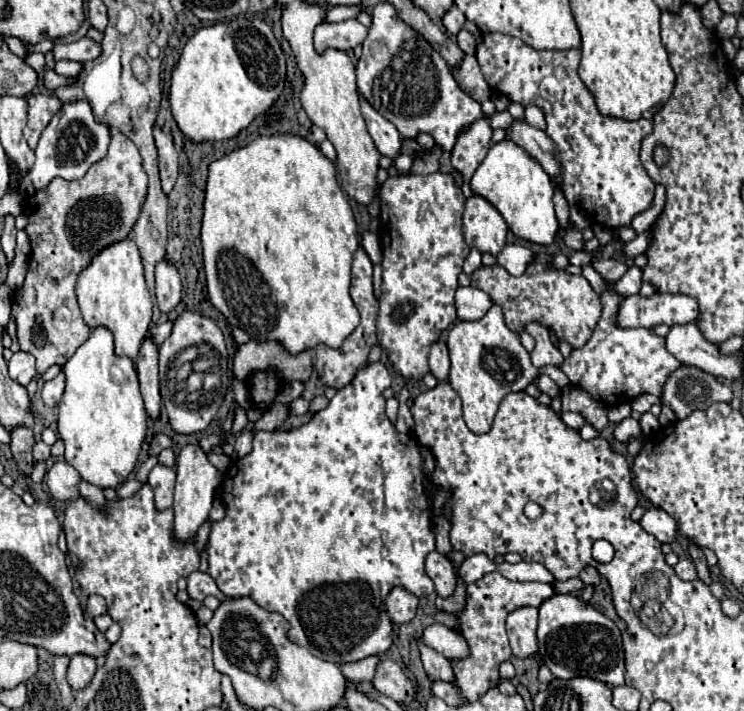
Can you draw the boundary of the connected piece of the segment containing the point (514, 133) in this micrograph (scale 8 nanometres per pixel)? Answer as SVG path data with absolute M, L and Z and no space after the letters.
M515 119L505 131L511 141L515 141L519 147L523 147L531 157L535 157L541 163L541 167L549 173L551 179L559 181L561 167L559 167L559 161L555 155L555 145L547 137L545 131L533 129L523 119Z

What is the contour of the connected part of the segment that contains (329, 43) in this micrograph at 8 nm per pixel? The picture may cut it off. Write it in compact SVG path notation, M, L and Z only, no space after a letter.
M347 19L341 23L325 21L315 27L315 51L323 53L329 47L347 51L363 43L365 37L367 37L367 27L361 25L357 19Z

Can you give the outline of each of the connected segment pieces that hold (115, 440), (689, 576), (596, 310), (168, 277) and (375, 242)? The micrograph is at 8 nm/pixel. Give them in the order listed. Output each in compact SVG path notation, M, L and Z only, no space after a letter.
M97 327L63 365L63 373L65 393L59 401L59 437L65 443L65 459L87 483L115 489L133 471L147 433L147 413L133 361L115 355L113 333Z
M679 559L679 563L675 565L675 573L679 579L683 581L693 581L697 579L697 573L695 573L695 565L691 559Z
M539 253L533 265L521 277L513 277L501 265L479 267L471 275L471 283L485 291L495 305L501 305L505 315L505 325L513 333L521 333L523 327L531 321L537 321L545 327L551 327L561 341L567 341L571 347L581 347L589 341L599 317L601 301L595 289L583 275L569 275L565 271L555 271L551 267L552 255Z
M165 259L159 261L155 269L155 285L157 285L155 287L157 305L163 313L169 313L181 301L181 289L183 289L175 265L171 265Z
M365 231L365 233L361 236L361 245L363 245L363 249L367 251L367 255L369 255L369 259L371 259L373 263L379 263L379 261L381 261L379 239L377 239L377 235L375 235L375 233Z

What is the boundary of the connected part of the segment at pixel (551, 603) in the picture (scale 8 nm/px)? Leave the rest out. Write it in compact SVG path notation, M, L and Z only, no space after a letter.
M561 595L547 599L539 607L539 655L543 663L551 669L557 679L573 677L591 677L609 687L623 685L623 643L621 631L617 625L593 609L589 603L583 603L575 595Z

